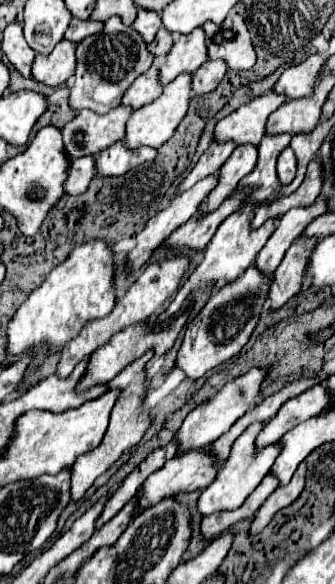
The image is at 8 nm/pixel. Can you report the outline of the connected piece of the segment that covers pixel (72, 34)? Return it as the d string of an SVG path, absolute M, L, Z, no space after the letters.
M72 18L72 22L70 22L70 26L68 26L64 38L72 40L72 42L80 42L80 40L84 40L84 38L90 36L90 34L100 32L102 28L104 28L104 22L92 22L92 20Z

